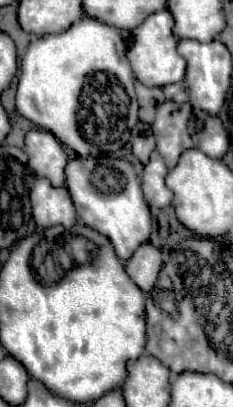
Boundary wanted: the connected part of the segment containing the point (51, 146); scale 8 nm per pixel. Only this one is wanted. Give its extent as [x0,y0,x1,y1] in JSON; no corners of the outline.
[25,130,67,186]

